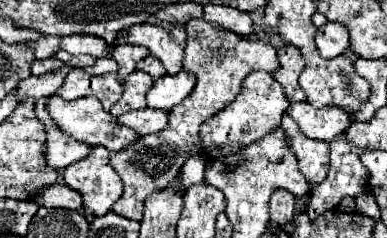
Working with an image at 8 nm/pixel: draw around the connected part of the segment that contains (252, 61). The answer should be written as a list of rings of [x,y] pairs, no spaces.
[[[204,19],[188,21],[186,33],[188,43],[184,71],[196,75],[196,85],[192,93],[168,113],[168,127],[164,129],[164,133],[144,135],[130,143],[126,149],[110,155],[110,165],[124,183],[124,193],[114,203],[112,211],[128,219],[140,221],[146,197],[164,191],[168,183],[172,183],[178,177],[178,171],[184,165],[184,161],[194,153],[202,153],[200,125],[238,97],[238,85],[244,83],[248,73],[258,69],[272,73],[278,65],[276,51],[270,43],[242,39],[224,27],[206,23]]]

